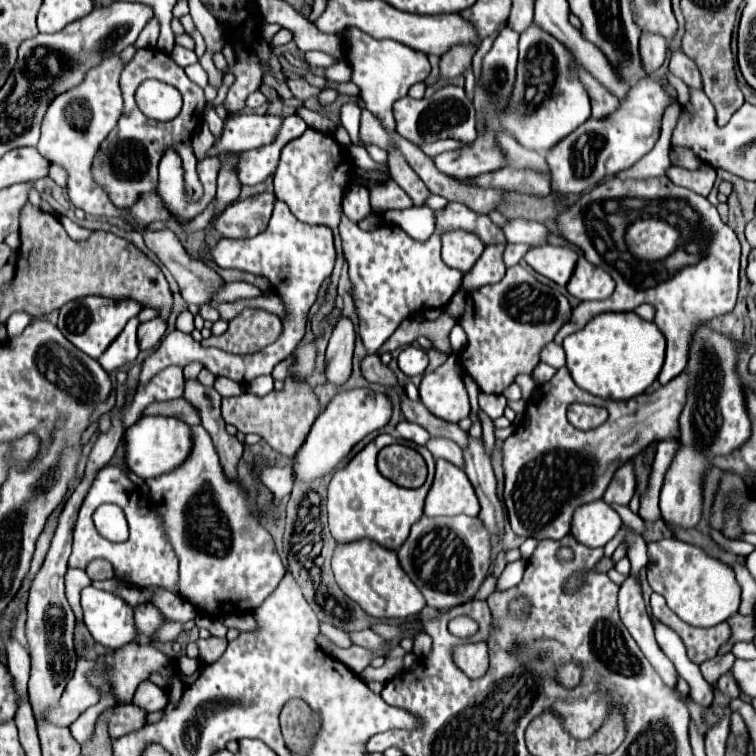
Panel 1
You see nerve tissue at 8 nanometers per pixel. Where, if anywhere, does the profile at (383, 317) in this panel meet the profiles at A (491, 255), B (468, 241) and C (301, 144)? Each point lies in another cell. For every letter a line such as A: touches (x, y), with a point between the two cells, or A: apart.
A: touches (494, 243)
B: touches (441, 246)
C: touches (339, 218)

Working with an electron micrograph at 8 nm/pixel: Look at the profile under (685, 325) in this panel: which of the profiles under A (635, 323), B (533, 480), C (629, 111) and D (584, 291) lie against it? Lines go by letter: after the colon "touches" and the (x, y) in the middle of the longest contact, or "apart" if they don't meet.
A: touches (594, 318)
B: touches (673, 377)
C: touches (594, 186)
D: touches (607, 272)

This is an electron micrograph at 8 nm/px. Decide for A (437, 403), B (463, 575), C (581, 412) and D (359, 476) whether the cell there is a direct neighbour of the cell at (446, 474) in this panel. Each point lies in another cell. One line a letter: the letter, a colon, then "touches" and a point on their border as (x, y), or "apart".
A: apart
B: touches (450, 516)
C: apart
D: touches (425, 499)

